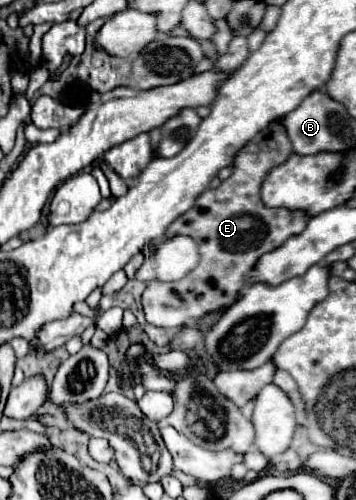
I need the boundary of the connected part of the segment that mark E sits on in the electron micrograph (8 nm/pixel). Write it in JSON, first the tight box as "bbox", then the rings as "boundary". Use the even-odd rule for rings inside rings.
{"bbox":[143,123,309,327],"boundary":[[[271,123],[255,139],[251,139],[243,151],[239,151],[231,165],[233,175],[221,181],[217,189],[199,195],[195,207],[171,223],[167,235],[191,235],[199,243],[201,261],[181,281],[149,281],[143,293],[143,311],[149,323],[157,327],[177,327],[195,321],[205,313],[229,307],[235,303],[239,289],[243,287],[243,273],[251,269],[263,253],[279,247],[291,235],[297,235],[305,229],[309,219],[305,211],[287,211],[287,207],[269,209],[261,201],[263,179],[273,167],[285,163],[291,153],[293,147],[283,123]],[[263,147],[267,153],[263,153]]]}

